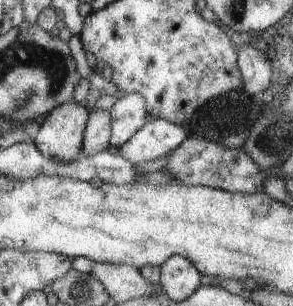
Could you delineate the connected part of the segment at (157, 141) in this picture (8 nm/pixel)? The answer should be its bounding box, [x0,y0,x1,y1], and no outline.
[118,118,188,164]

